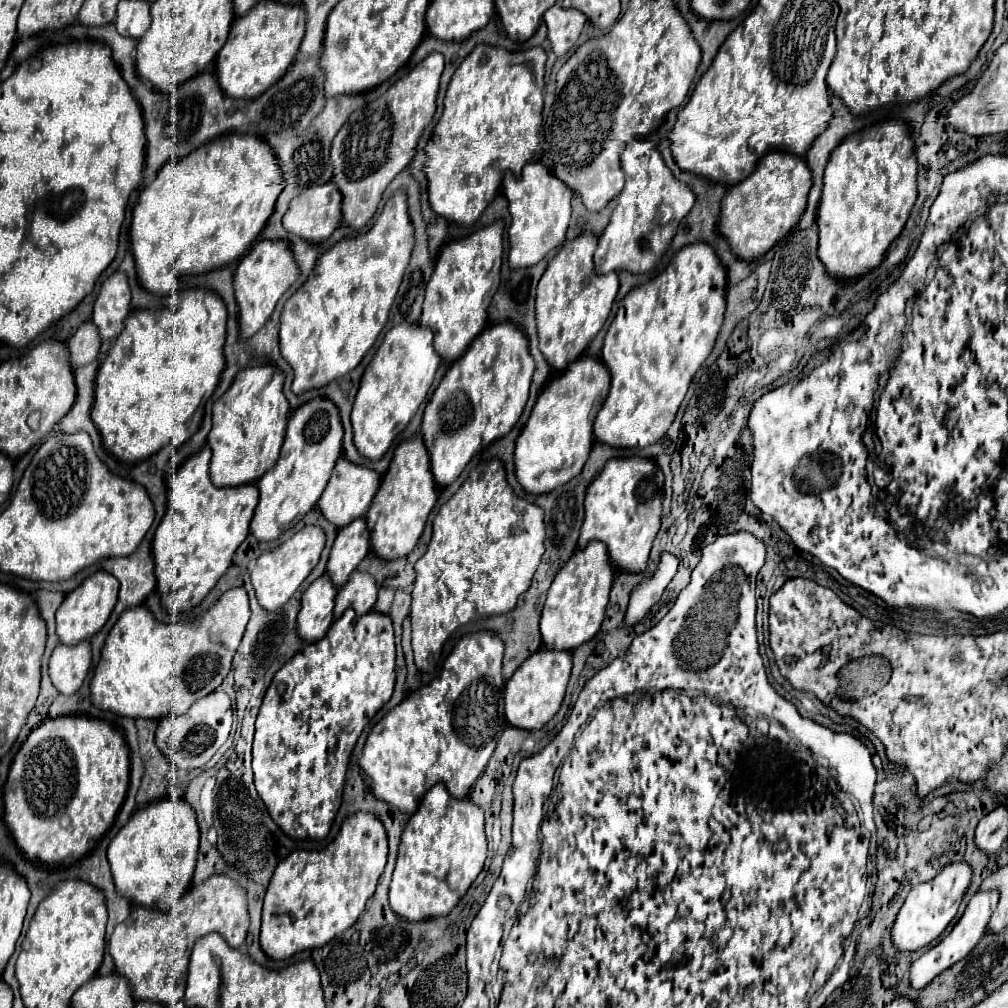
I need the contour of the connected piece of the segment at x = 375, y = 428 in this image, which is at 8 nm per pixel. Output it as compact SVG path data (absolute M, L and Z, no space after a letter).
M402 324L386 332L384 342L360 378L352 408L354 444L360 456L380 460L386 454L392 440L408 426L420 402L426 398L438 364L440 358L434 352L430 330L418 324Z

